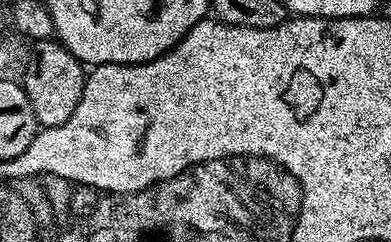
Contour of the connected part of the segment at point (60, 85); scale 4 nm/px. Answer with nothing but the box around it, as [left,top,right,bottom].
[22,38,86,127]

